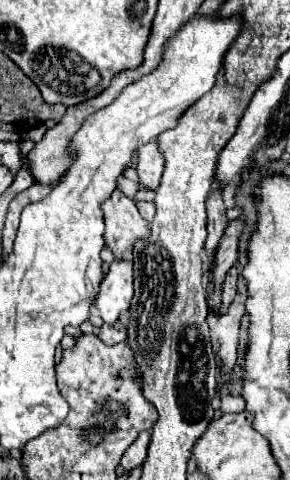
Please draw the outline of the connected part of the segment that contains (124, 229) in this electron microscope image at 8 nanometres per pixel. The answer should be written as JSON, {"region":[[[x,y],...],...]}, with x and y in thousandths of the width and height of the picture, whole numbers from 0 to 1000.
{"region":[[[397,396],[348,429],[362,454],[362,504],[390,529],[424,542],[431,525],[459,521],[472,500],[500,500],[521,488],[521,471],[466,433],[466,421]]]}

